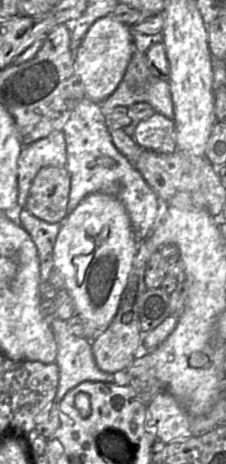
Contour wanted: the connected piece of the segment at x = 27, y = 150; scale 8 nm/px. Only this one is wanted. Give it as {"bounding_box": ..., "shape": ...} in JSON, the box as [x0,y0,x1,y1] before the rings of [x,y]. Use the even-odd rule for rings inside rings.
{"bounding_box":[17,131,66,209],"shape":[[[54,131],[47,137],[23,145],[17,161],[18,208],[25,209],[31,183],[41,168],[47,166],[63,168],[66,161],[66,144],[62,131]]]}

